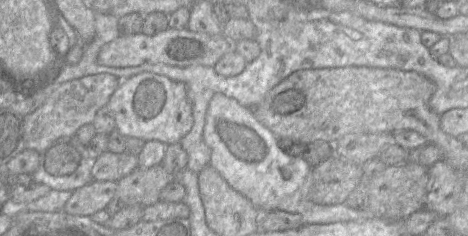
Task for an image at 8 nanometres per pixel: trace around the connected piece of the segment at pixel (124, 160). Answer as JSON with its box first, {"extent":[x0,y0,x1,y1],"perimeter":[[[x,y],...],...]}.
{"extent":[93,151,138,182],"perimeter":[[[106,151],[95,161],[93,179],[118,182],[136,168],[138,168],[138,156]]]}

